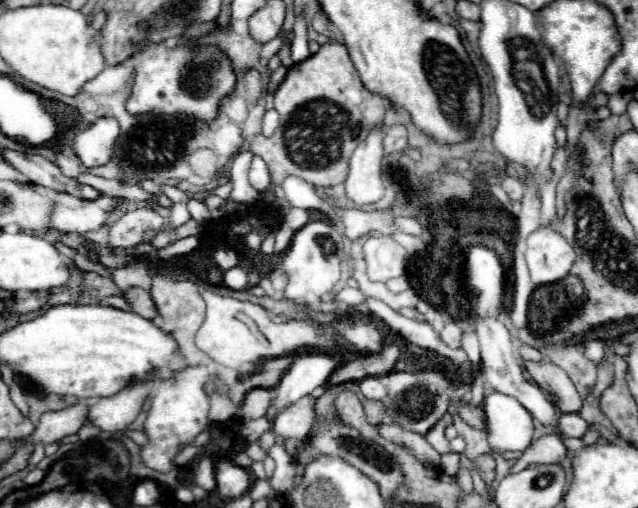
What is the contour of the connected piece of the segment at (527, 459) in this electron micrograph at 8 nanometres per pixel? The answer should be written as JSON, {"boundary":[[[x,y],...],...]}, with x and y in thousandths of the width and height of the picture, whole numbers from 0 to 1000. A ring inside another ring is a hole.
{"boundary":[[[857,854],[832,870],[832,878],[820,890],[820,898],[810,906],[810,913],[801,921],[801,929],[823,925],[832,913],[864,913],[864,909],[882,909],[889,898],[889,878],[873,854]]]}

